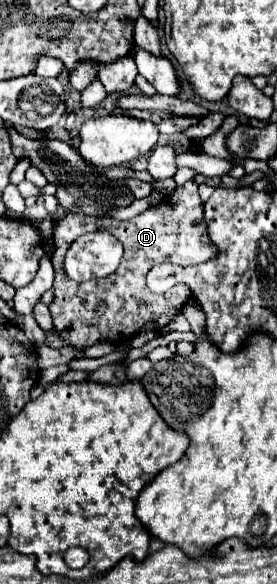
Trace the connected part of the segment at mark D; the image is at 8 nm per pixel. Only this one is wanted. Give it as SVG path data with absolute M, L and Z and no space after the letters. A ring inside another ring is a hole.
M193 181L177 187L163 203L147 209L145 213L129 221L117 221L117 219L107 219L107 217L97 221L85 215L81 217L65 215L65 219L61 219L53 231L53 239L55 239L53 293L55 293L55 299L49 307L55 327L59 329L59 335L47 333L47 343L55 349L63 345L75 345L75 347L85 349L101 341L123 343L143 329L159 331L161 327L165 327L173 319L175 309L177 312L181 311L191 298L191 290L185 284L178 284L165 294L157 295L147 289L145 277L149 269L157 263L173 263L173 265L187 267L187 265L199 265L215 257L215 247L207 241L207 229L203 223L205 223L203 203L199 199L197 185ZM91 225L93 225L93 231L97 229L97 231L107 231L115 235L125 247L125 255L115 274L104 279L75 283L67 275L59 273L59 269L61 269L65 251L77 239L79 229L81 233L89 233Z

